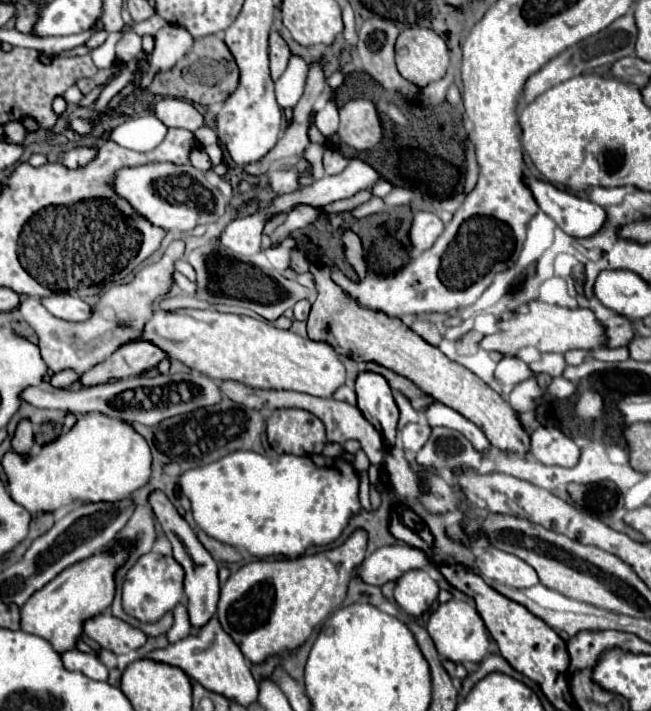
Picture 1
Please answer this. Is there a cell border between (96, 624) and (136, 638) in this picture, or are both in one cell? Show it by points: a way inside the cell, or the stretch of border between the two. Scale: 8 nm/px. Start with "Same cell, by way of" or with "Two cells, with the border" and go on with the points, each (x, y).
Same cell, by way of (116, 633)

